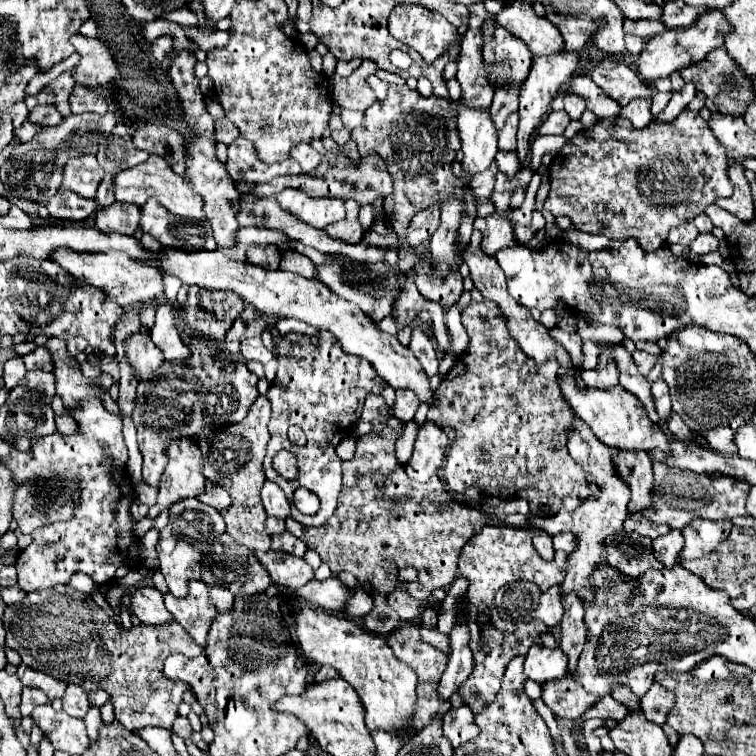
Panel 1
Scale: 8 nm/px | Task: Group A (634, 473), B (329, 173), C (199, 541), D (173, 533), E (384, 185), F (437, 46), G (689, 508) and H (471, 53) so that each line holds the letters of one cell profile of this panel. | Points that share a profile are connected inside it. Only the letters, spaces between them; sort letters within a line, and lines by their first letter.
A
B E
C D
F
G
H

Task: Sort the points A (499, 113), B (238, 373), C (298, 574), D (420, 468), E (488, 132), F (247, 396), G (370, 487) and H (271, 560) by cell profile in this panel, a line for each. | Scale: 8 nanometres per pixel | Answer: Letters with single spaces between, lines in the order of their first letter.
A
B F
C H
D
E
G

